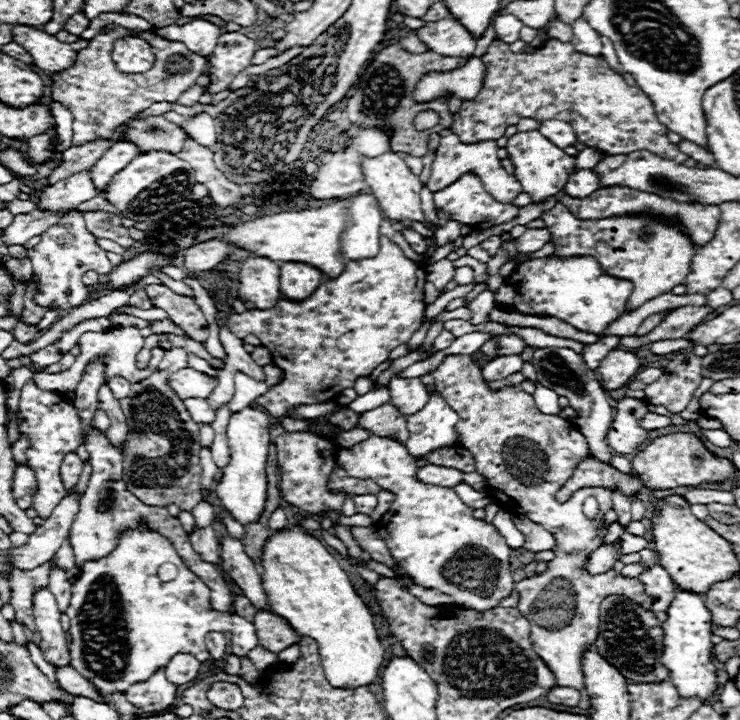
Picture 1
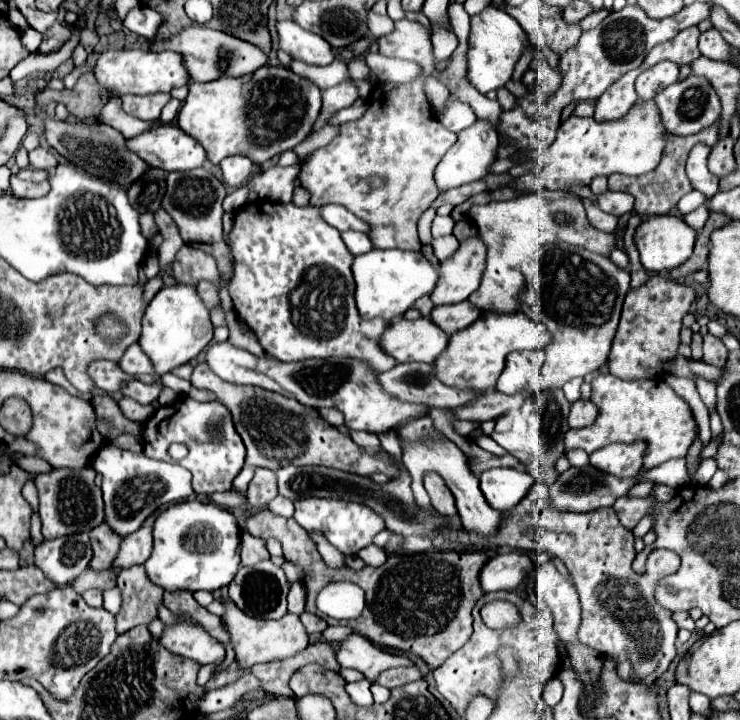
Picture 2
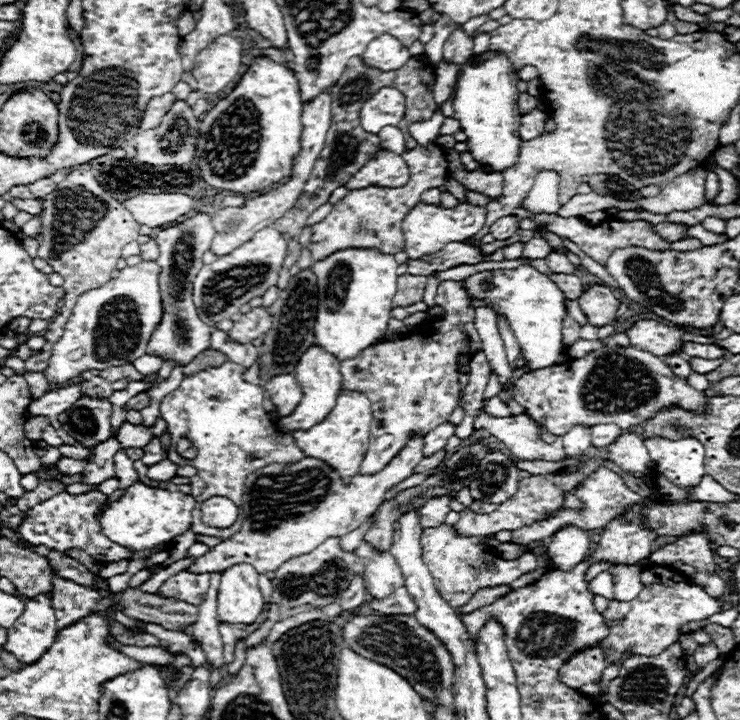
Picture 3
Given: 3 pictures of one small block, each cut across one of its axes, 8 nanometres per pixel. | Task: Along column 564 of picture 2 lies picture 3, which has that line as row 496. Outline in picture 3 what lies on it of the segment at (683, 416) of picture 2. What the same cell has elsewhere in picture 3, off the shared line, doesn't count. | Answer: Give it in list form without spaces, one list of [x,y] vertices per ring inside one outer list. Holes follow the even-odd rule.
[[[434,496],[430,498],[420,510],[420,524],[422,528],[438,528],[444,524],[446,514],[450,512],[450,498],[448,496]]]

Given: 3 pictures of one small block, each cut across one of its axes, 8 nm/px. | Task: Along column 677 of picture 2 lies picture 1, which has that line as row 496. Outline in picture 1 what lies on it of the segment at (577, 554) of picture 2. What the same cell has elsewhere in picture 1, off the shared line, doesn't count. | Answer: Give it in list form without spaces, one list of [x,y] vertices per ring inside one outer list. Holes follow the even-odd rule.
[[[588,452],[588,458],[584,458],[576,466],[572,478],[556,492],[556,500],[560,500],[560,504],[562,504],[564,500],[570,498],[570,494],[574,490],[594,488],[594,486],[602,486],[602,488],[608,488],[608,490],[620,490],[628,498],[640,494],[640,490],[646,488],[644,482],[640,478],[636,478],[634,474],[624,474],[624,472],[616,470],[614,466],[608,466],[608,464],[596,460]]]

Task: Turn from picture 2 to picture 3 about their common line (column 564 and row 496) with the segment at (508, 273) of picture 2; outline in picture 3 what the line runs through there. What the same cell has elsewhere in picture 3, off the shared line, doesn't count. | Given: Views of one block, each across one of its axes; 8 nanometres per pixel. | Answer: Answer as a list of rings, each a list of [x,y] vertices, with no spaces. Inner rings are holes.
[[[224,362],[218,368],[202,370],[194,376],[184,378],[182,384],[174,392],[164,396],[160,404],[160,416],[168,424],[172,442],[176,444],[182,436],[186,436],[198,450],[196,458],[192,460],[184,460],[182,456],[176,456],[176,452],[172,454],[172,460],[176,460],[178,464],[192,464],[206,484],[204,492],[196,498],[196,508],[192,510],[192,530],[196,534],[216,536],[222,540],[228,540],[240,530],[242,516],[238,516],[238,520],[230,528],[210,528],[198,516],[198,504],[212,496],[226,496],[236,506],[240,506],[246,476],[268,464],[294,464],[304,458],[304,452],[300,452],[292,434],[280,432],[270,420],[268,412],[264,412],[262,386],[242,380],[244,370],[246,368],[240,368],[232,362]]]

